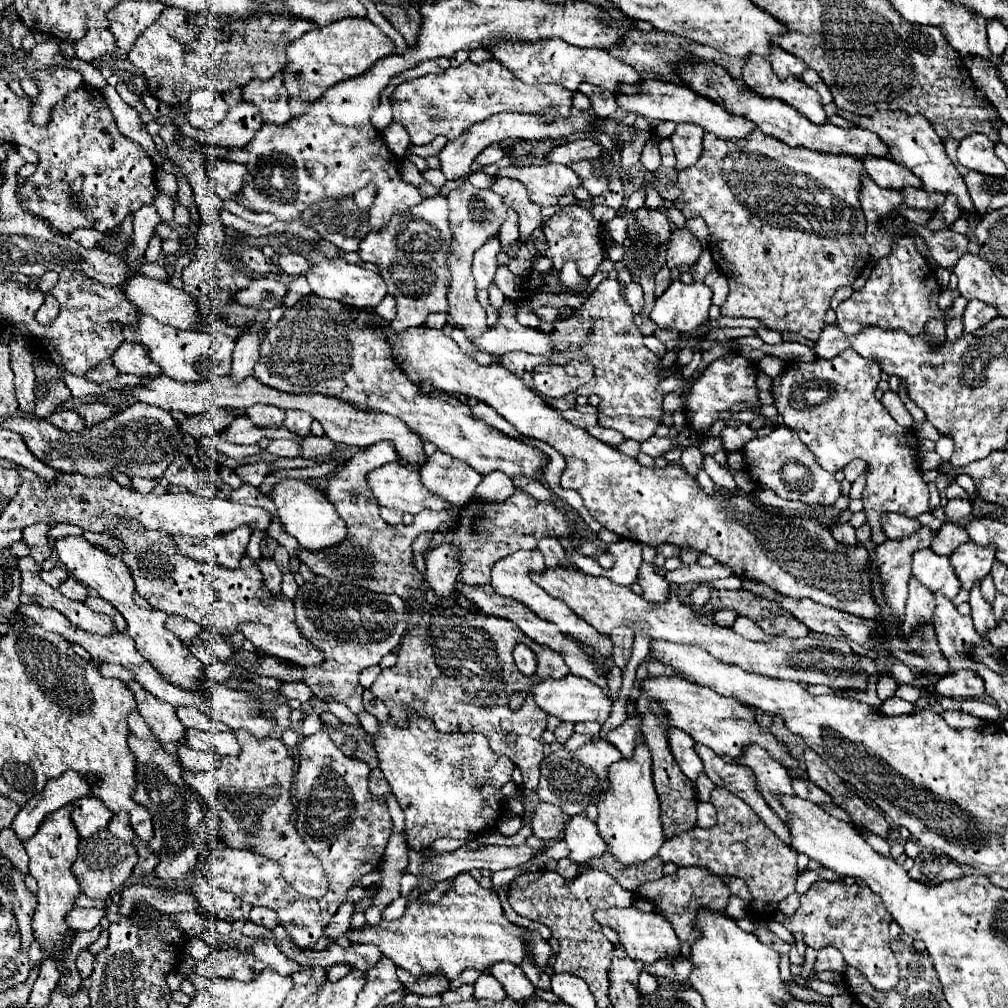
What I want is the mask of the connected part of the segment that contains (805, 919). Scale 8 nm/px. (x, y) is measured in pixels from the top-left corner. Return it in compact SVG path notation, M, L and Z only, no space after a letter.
M818 882L818 886L810 886L810 890L800 896L800 908L790 918L784 912L774 912L772 920L782 924L792 934L800 932L804 942L814 950L828 944L836 946L846 964L864 974L876 990L890 992L898 984L900 968L894 952L888 946L888 924L892 916L886 914L882 900L866 900L862 888L854 890L852 886L828 886L828 882Z

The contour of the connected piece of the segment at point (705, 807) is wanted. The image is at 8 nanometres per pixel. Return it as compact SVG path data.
M698 802L697 805L697 827L710 828L717 820L717 811L712 803Z

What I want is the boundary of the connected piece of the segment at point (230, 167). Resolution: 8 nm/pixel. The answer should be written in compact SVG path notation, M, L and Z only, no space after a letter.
M212 160L206 164L206 174L208 174L208 178L214 180L214 184L216 184L214 192L218 196L226 196L226 198L236 200L236 194L244 186L244 182L242 182L244 166L236 164L236 162Z

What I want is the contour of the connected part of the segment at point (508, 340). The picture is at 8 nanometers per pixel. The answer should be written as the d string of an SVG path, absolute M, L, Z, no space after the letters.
M502 306L498 324L492 326L484 336L480 336L474 346L492 356L504 356L516 350L540 356L556 352L554 344L550 342L550 332L540 332L536 328L526 328L518 324L516 306Z

